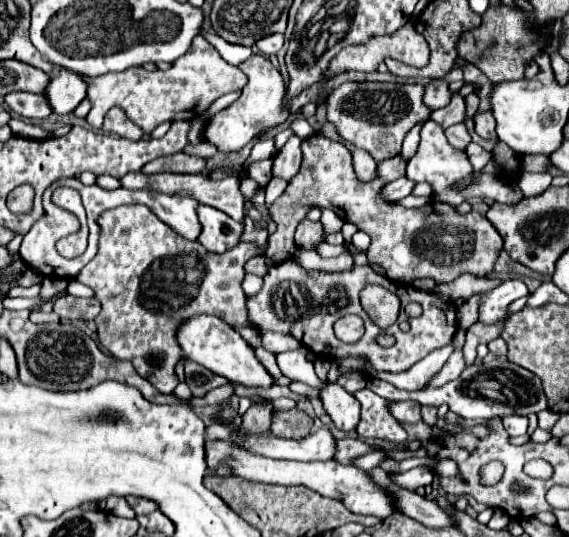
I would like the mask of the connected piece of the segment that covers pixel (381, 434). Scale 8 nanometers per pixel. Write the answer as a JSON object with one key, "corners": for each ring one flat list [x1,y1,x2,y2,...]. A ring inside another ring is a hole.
{"corners":[[364,388,354,394,360,402,360,422,356,428,356,434,362,438,386,438,396,444,406,442,406,432,398,424,396,418,392,418,386,410,386,400,372,390]]}

